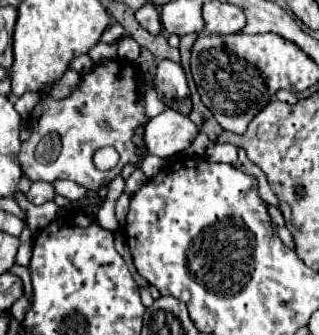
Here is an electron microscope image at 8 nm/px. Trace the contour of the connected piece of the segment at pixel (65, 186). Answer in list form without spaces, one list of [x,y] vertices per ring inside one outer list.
[[[53,181],[53,187],[55,187],[57,195],[63,195],[63,197],[67,197],[71,201],[83,199],[89,193],[89,191],[85,191],[85,187],[81,187],[79,183],[73,183],[73,181]]]

